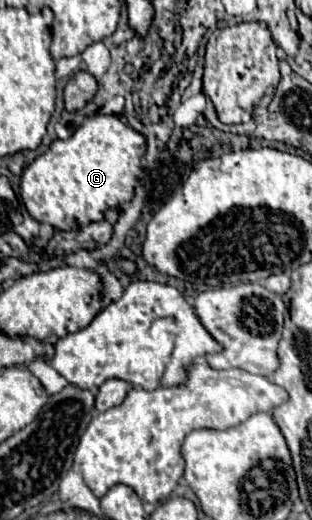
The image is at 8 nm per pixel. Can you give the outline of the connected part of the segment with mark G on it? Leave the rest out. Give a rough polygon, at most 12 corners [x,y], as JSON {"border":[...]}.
{"border":[[87,116],[21,176],[29,214],[71,232],[133,198],[145,136]]}

